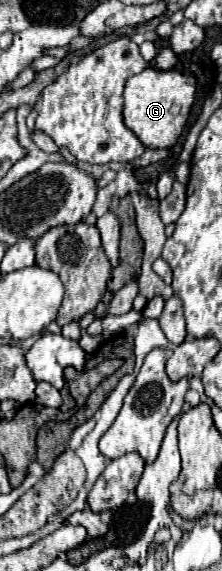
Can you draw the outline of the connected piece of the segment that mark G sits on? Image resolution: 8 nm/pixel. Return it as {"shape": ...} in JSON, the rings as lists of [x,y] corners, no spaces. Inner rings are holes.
{"shape":[[[144,69],[132,75],[124,87],[124,123],[148,149],[168,149],[184,132],[196,97],[196,79],[178,71]]]}

